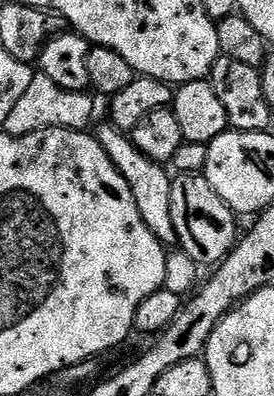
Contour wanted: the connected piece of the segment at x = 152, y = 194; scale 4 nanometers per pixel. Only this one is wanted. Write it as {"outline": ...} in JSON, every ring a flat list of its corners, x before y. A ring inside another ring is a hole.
{"outline":[[105,125,96,131,96,137,108,153,112,165,128,181,128,189,132,189,132,197,136,197,136,209,140,209,140,217,144,217,144,225,152,229,154,236,163,245,177,244,178,234,172,225,172,175,163,164,152,161,136,149,133,138,127,132,121,131,119,127],[168,171,168,172,166,172],[171,243,171,244,170,244]]}

